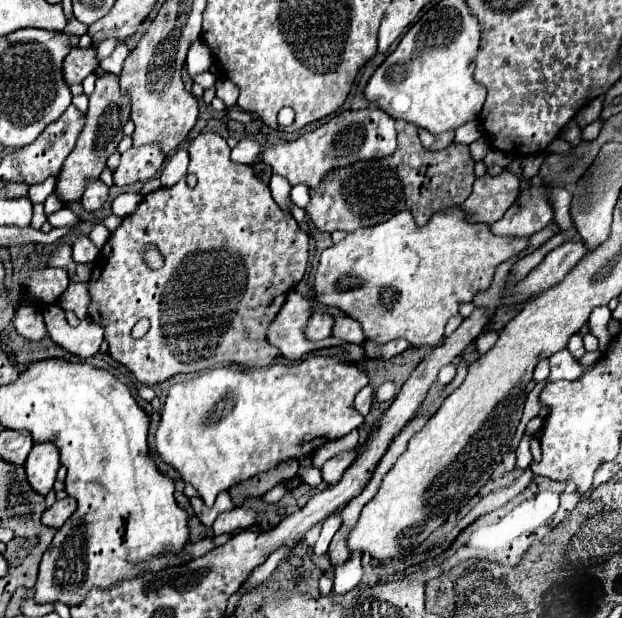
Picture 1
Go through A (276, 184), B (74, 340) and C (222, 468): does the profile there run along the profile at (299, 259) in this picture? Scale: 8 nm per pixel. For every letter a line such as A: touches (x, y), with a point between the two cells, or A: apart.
A: touches (276, 201)
B: touches (97, 324)
C: touches (257, 366)

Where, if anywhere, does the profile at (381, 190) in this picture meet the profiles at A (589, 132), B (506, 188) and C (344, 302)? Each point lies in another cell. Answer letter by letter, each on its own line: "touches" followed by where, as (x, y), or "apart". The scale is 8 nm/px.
A: apart
B: touches (470, 192)
C: touches (412, 217)

